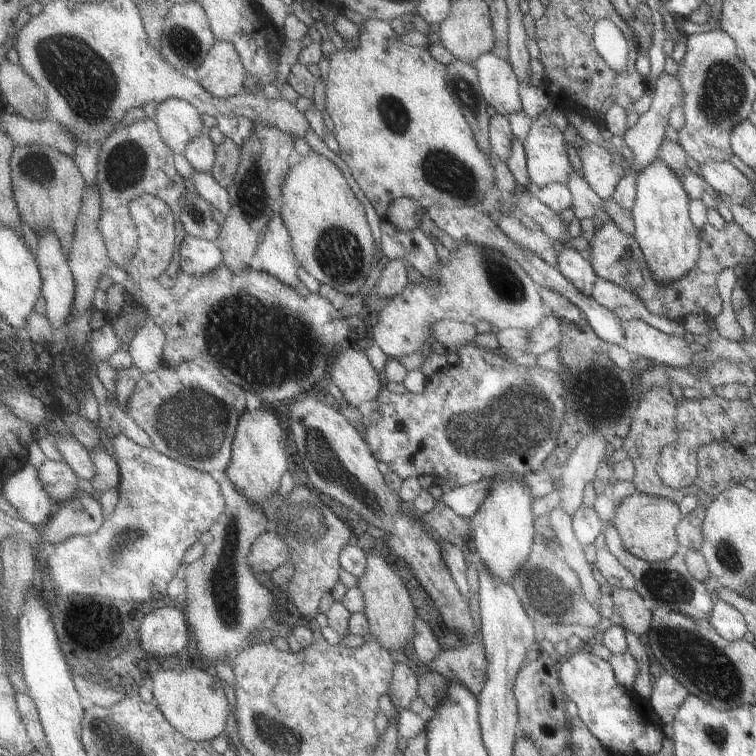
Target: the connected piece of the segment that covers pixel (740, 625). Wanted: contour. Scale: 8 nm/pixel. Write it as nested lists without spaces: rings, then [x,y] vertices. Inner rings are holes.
[[[719,600],[713,604],[708,620],[714,630],[727,641],[742,639],[748,631],[742,613],[726,601]]]

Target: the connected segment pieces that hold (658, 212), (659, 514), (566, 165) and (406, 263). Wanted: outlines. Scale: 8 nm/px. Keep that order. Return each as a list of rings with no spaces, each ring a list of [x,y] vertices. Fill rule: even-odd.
[[[658,158],[635,175],[635,199],[630,208],[635,224],[633,237],[640,245],[654,285],[677,281],[697,265],[700,232],[689,215],[690,201],[680,178]]]
[[[635,492],[620,502],[614,516],[614,526],[622,546],[630,554],[645,561],[665,561],[681,551],[675,532],[682,517],[678,504],[670,499]]]
[[[540,115],[531,122],[526,138],[523,140],[527,173],[530,185],[541,189],[550,183],[566,183],[573,173],[572,163],[566,153],[566,141],[548,115]]]
[[[405,258],[389,262],[374,291],[379,296],[391,299],[402,294],[410,284],[410,266],[412,266],[411,262]]]

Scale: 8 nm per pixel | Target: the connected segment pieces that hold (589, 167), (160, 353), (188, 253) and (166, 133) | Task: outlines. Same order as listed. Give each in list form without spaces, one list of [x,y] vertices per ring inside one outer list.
[[[586,136],[578,137],[576,150],[584,168],[583,179],[604,202],[610,199],[626,170],[620,163],[614,162],[607,148],[588,140]]]
[[[154,321],[147,322],[130,344],[130,352],[136,366],[145,373],[158,370],[165,360],[165,348],[167,347],[166,331]]]
[[[188,235],[181,248],[183,270],[195,277],[205,277],[225,264],[225,252],[211,241]]]
[[[173,98],[159,104],[154,120],[170,148],[175,153],[186,154],[194,140],[209,131],[202,113],[194,103]]]

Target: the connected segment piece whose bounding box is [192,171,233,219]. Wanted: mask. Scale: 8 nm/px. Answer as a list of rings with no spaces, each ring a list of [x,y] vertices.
[[[195,171],[192,180],[199,194],[209,200],[227,219],[233,207],[231,192],[216,180],[212,171],[207,173]]]

